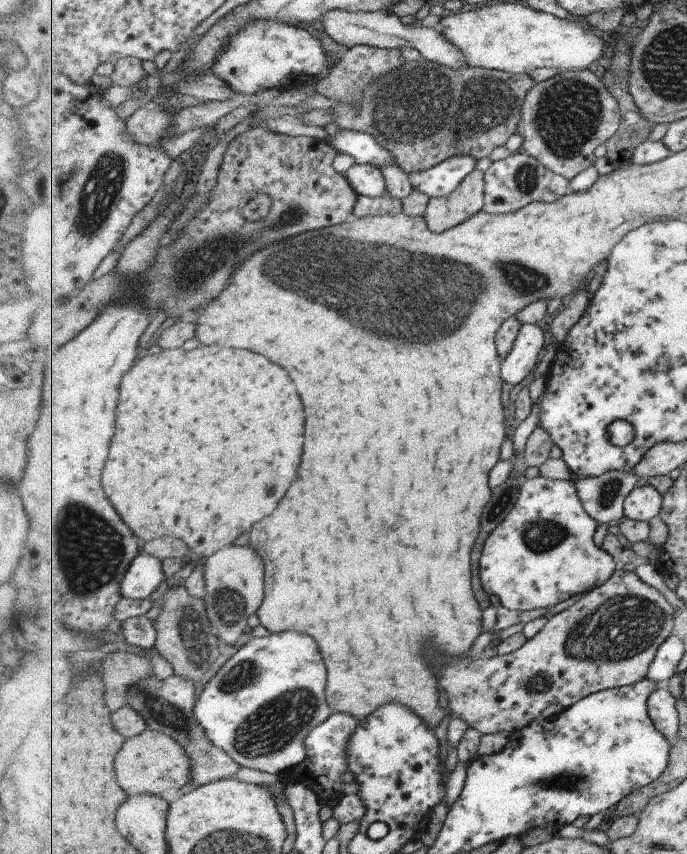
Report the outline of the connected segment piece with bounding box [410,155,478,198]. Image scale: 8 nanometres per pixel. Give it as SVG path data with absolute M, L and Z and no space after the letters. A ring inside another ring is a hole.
M454 155L446 162L421 173L410 174L414 187L430 198L449 195L476 170L478 159L472 155Z

